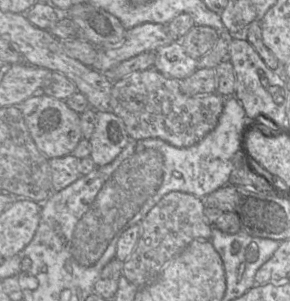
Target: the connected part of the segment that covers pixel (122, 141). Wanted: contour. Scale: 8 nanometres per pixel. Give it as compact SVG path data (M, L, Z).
M96 112L96 125L89 139L90 157L97 167L111 163L129 143L124 122L113 112Z

